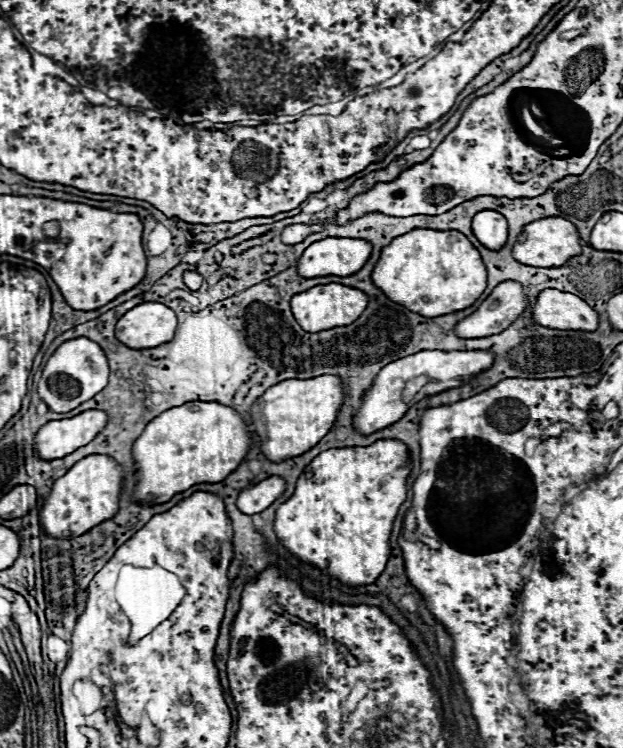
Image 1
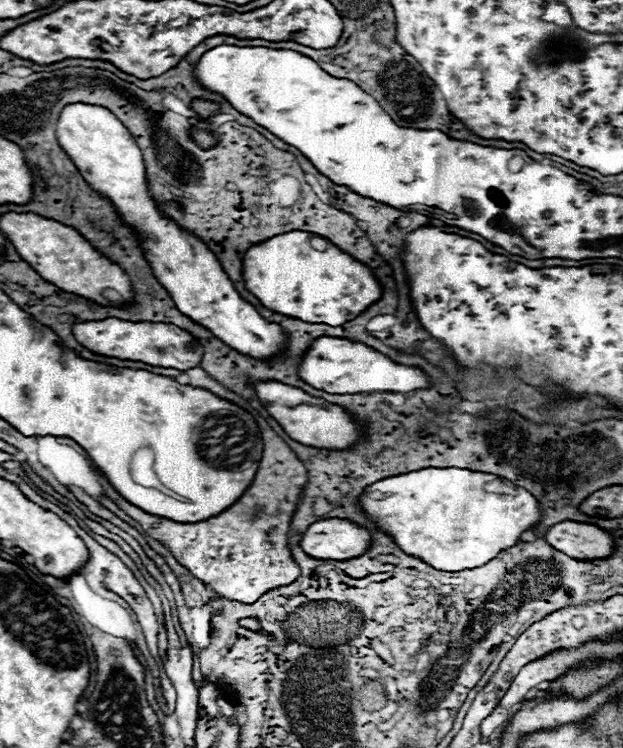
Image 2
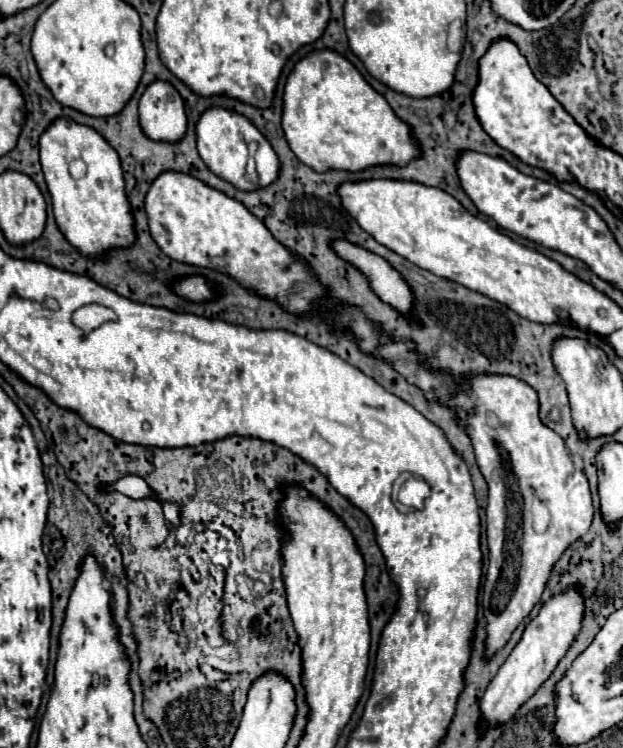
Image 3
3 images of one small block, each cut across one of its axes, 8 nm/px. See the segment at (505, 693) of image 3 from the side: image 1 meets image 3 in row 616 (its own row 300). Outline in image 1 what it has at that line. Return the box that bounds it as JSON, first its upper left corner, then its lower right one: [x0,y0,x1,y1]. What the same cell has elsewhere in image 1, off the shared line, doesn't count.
[532,288,598,330]

